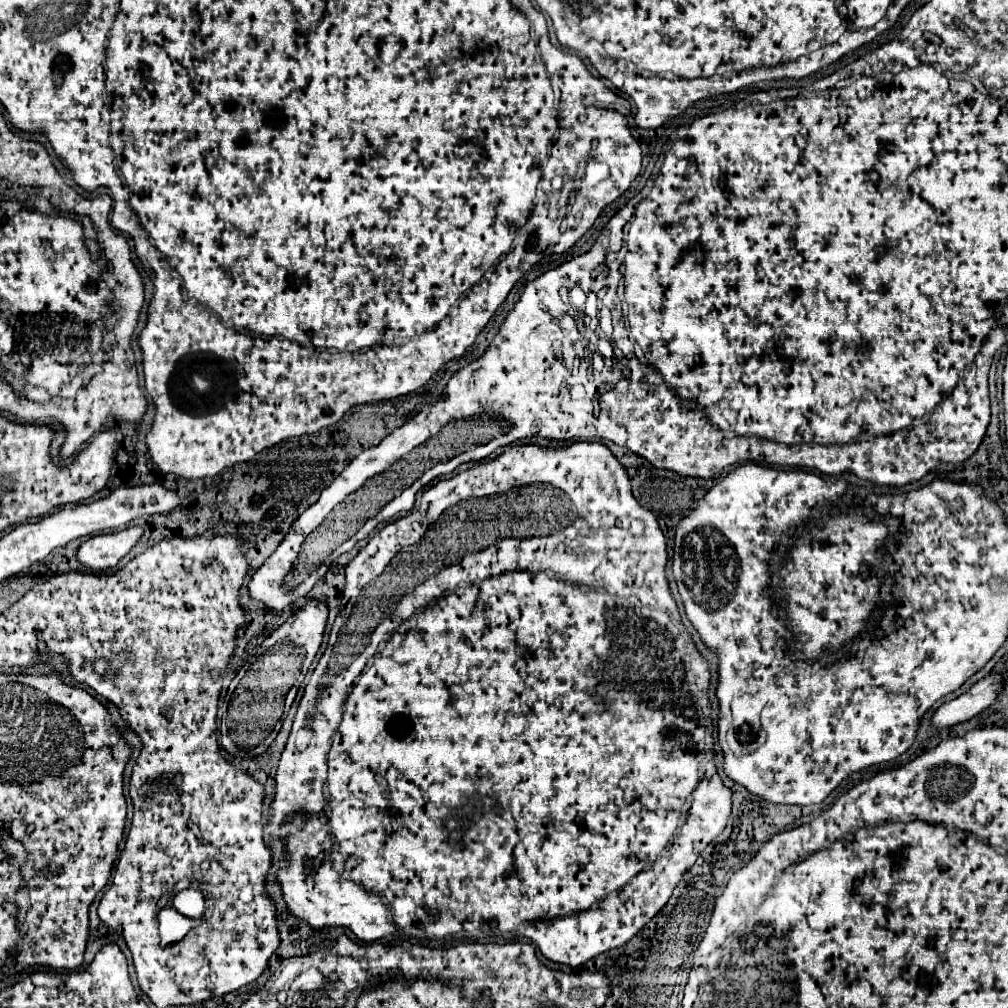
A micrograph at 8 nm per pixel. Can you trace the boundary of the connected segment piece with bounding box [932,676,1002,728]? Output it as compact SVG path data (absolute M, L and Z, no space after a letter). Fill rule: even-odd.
M986 676L978 680L968 692L962 696L944 702L932 716L932 726L934 728L950 728L954 724L960 724L964 720L974 718L980 714L984 708L988 708L994 700L998 690L1002 688L1002 678L1000 676Z

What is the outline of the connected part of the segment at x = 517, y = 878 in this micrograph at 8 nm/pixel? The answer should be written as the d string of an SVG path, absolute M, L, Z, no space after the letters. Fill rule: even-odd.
M574 442L574 444L570 444L570 446L560 446L560 448L546 448L546 446L540 446L540 444L518 444L518 446L510 446L510 448L506 448L496 460L490 460L490 462L480 462L480 464L474 464L472 468L468 468L468 470L464 470L464 472L460 472L460 474L456 474L454 478L450 478L450 480L440 480L440 482L436 482L434 486L430 486L430 488L426 488L424 492L422 492L422 502L420 502L420 508L418 510L414 510L414 512L410 512L408 516L404 516L404 518L398 518L398 520L394 520L394 522L388 522L386 526L382 526L382 530L374 536L374 538L370 538L370 542L366 544L366 548L362 548L358 554L356 554L356 558L352 558L350 562L348 562L348 566L346 566L346 586L344 586L344 592L342 592L342 606L340 606L340 614L336 616L336 622L334 622L334 626L332 626L332 630L330 630L330 640L328 640L328 646L326 646L326 652L322 654L322 658L320 658L320 662L318 662L318 666L314 668L314 672L312 672L312 676L310 676L310 680L308 680L308 684L306 684L306 688L304 688L304 696L302 696L302 700L300 700L300 704L298 704L298 712L296 712L296 716L294 716L294 724L292 724L292 730L290 730L290 738L288 738L288 742L286 742L286 748L284 748L284 752L282 752L282 756L280 756L280 764L278 764L278 772L276 772L276 794L274 794L274 802L270 804L270 818L268 818L268 826L266 826L266 830L270 832L270 836L272 838L280 838L282 840L282 844L284 844L284 854L282 854L282 868L276 872L276 884L280 886L280 890L282 890L282 898L284 898L284 902L286 902L286 906L288 906L288 912L294 916L294 918L298 918L298 920L304 920L306 924L310 924L314 930L320 930L320 928L326 928L326 926L344 926L344 928L350 928L356 936L358 936L358 940L362 940L362 942L374 942L374 940L380 940L380 938L384 938L384 936L390 936L396 928L406 928L406 926L418 926L418 928L422 928L426 934L430 934L430 936L434 936L434 938L448 938L448 936L456 936L458 932L462 932L464 930L464 934L466 936L470 936L470 938L474 938L474 940L478 940L478 938L482 938L482 934L484 936L492 936L492 934L504 934L504 932L512 932L512 930L516 930L516 928L524 928L522 930L522 936L526 936L526 938L530 938L538 948L540 948L540 952L542 952L542 956L544 958L548 958L548 960L552 960L552 962L558 962L558 964L566 964L566 966L572 966L572 968L578 968L578 966L582 966L582 964L586 964L588 960L592 960L592 958L596 958L598 954L602 954L602 952L608 952L608 950L614 950L614 948L620 948L620 946L624 946L632 936L636 936L664 906L666 906L666 902L670 900L670 896L672 896L672 890L678 886L678 882L680 882L680 878L694 866L694 862L696 862L696 858L700 856L700 852L716 838L716 836L720 836L722 834L722 830L726 828L726 824L728 824L728 818L730 818L730 810L732 810L732 792L730 792L730 788L726 788L724 784L722 784L722 778L718 776L718 772L716 772L716 766L712 766L712 764L706 764L704 768L702 768L702 778L698 776L698 768L700 768L700 762L704 760L704 756L706 756L706 752L704 752L704 738L706 738L706 728L704 728L704 722L706 722L706 710L710 708L710 698L708 698L708 690L710 690L710 664L708 664L708 660L698 652L698 648L696 648L696 644L694 644L694 640L692 640L692 636L688 634L688 630L686 630L686 626L684 626L684 622L682 622L682 618L680 618L680 612L678 612L677 604L673 598L672 590L670 590L669 582L666 578L666 564L668 564L668 546L666 546L666 538L664 538L664 534L662 534L662 530L660 530L660 526L658 526L658 520L656 520L656 516L650 512L650 510L646 510L646 508L642 508L640 504L638 504L638 500L632 496L632 490L630 490L630 478L628 478L628 472L626 472L626 468L616 460L616 456L610 452L610 448L606 446L606 444L600 444L600 442ZM542 526L548 526L550 530L554 530L554 534L550 534L550 536L538 536L538 528L542 528ZM578 532L586 532L586 536L578 536ZM578 584L582 584L582 586L588 586L588 588L598 588L598 590L604 590L604 592L596 592L596 590L586 590L586 588L580 588ZM390 594L404 594L402 598L400 598L400 616L396 618L396 620L392 620L392 622L398 622L398 626L396 626L396 630L390 634L390 638L388 638L388 642L386 640L382 640L382 632L386 632L392 624L390 624L390 614L386 616L386 620L376 628L376 612L390 612ZM402 616L406 616L408 620L404 620L404 622L400 622L400 618ZM358 640L378 640L378 648L382 648L382 644L384 644L384 648L382 650L378 650L376 654L374 654L374 658L372 658L372 662L370 662L370 666L366 668L366 662L368 662L368 654L358 646ZM326 754L328 754L328 792L330 792L330 798L328 798L328 806L330 806L330 820L328 820L328 824L330 824L330 828L332 828L332 834L331 832L327 834L328 836L323 838L317 838L316 834L315 836L305 842L298 842L300 840L300 836L298 836L298 832L294 832L294 834L282 834L282 826L286 826L286 824L290 824L290 818L294 816L294 814L298 814L300 810L322 810L324 808L324 784L326 784L326 772L322 772L322 764L326 764ZM692 792L694 792L694 798L692 798L692 806L690 806L690 816L688 816L688 820L686 820L686 824L682 826L682 828L678 828L678 822L680 822L680 816L682 816L682 808L684 808L684 802L692 796ZM334 836L334 840L336 840L336 846L338 846L338 852L340 852L340 856L344 858L344 868L346 868L346 872L348 872L348 876L350 876L350 880L354 880L354 882L350 882L350 880L344 880L336 870L332 870L332 866L330 864L322 864L320 862L322 858L325 855L329 855L332 852L332 845L334 844L334 840L332 838ZM298 844L305 844L305 849L302 850L302 848L298 848ZM536 920L548 920L548 922L552 922L554 920L554 924L532 924L530 928L526 928L530 922L536 922Z

